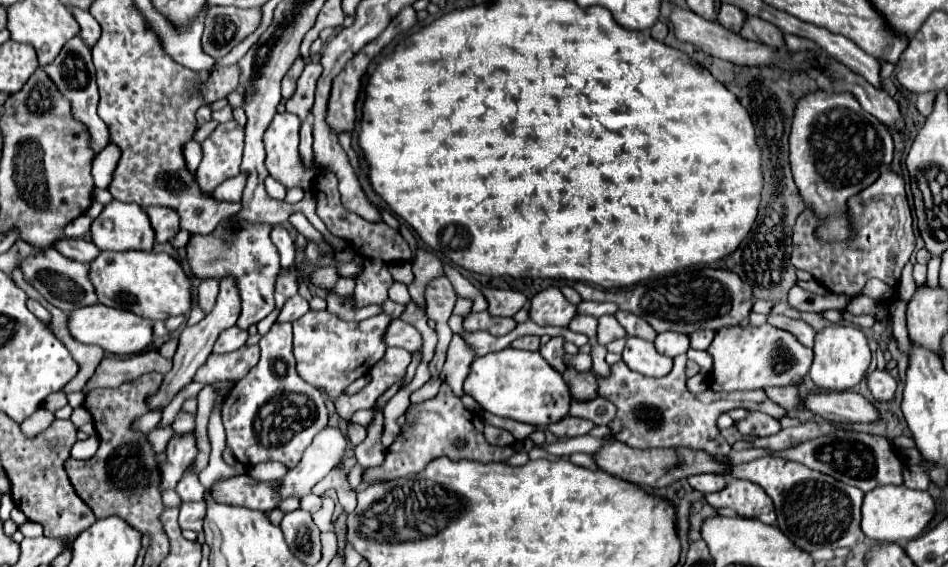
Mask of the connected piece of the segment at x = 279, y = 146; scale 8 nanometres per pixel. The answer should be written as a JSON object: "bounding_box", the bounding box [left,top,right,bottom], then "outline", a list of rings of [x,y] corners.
{"bounding_box":[263,113,319,189],"outline":[[[277,113],[265,131],[263,143],[267,151],[267,171],[285,187],[311,189],[319,167],[311,167],[311,177],[303,177],[303,165],[299,159],[299,127],[301,119],[291,113]]]}

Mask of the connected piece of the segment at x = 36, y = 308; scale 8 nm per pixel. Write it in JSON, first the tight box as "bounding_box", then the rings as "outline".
{"bounding_box":[27,299,51,323],"outline":[[[29,299],[29,301],[27,301],[27,307],[29,307],[29,311],[31,311],[41,323],[49,323],[49,321],[51,321],[51,313],[49,313],[39,301]]]}

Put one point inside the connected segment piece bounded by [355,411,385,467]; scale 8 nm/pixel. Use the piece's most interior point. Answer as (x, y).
(371, 453)

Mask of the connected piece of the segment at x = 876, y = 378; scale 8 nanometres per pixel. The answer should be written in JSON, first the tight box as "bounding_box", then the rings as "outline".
{"bounding_box":[867,371,897,401],"outline":[[[873,371],[867,379],[869,379],[869,389],[875,399],[879,399],[879,401],[893,399],[895,389],[897,389],[897,381],[891,377],[891,373]]]}

